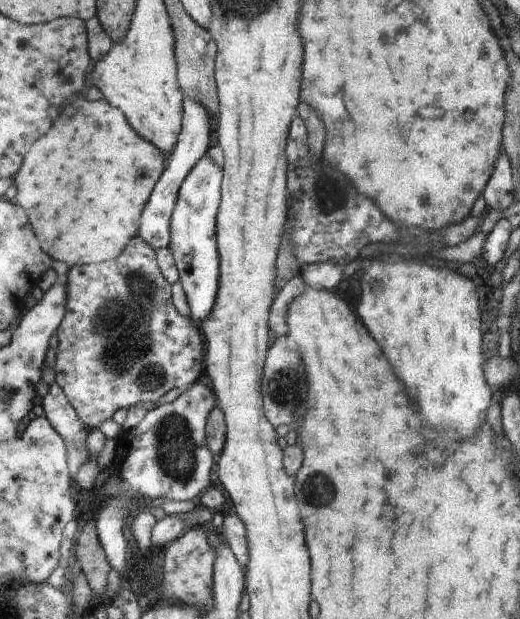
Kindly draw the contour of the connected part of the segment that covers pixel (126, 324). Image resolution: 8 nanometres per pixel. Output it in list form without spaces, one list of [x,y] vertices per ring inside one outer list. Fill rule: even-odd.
[[[135,235],[135,239],[131,239],[130,246],[127,247],[127,250],[119,258],[99,264],[71,267],[65,280],[69,288],[69,302],[66,319],[63,321],[62,327],[58,332],[60,341],[58,346],[56,381],[63,387],[71,404],[77,409],[78,415],[90,431],[100,429],[105,421],[113,419],[113,415],[119,409],[130,408],[139,404],[147,407],[158,404],[167,393],[170,393],[177,387],[187,388],[191,386],[191,383],[201,375],[201,371],[203,371],[203,343],[201,343],[201,333],[195,329],[193,320],[189,316],[181,315],[175,308],[173,303],[173,288],[169,281],[162,275],[161,265],[157,261],[157,251],[151,248],[149,244],[145,244],[143,239]]]

